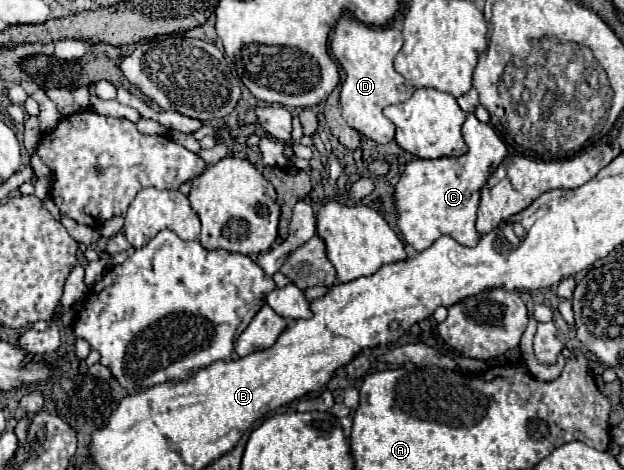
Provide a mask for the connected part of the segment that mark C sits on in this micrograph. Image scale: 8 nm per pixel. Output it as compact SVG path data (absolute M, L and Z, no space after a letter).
M468 95L458 99L458 105L468 113L462 127L468 151L464 157L443 157L440 159L414 159L406 165L400 181L396 185L396 207L398 207L398 227L406 243L416 251L428 249L438 237L450 235L460 245L474 247L480 239L476 231L476 209L480 203L480 189L488 181L490 171L506 157L506 143L490 127L474 117L474 105Z

